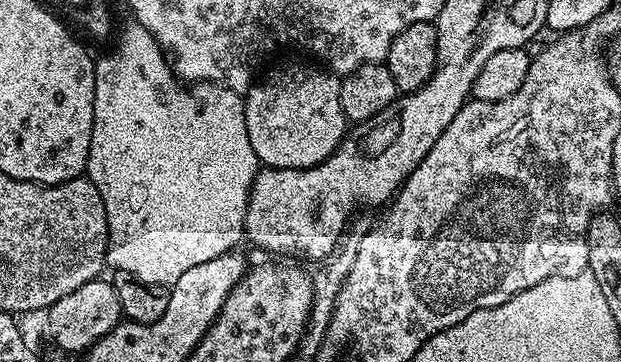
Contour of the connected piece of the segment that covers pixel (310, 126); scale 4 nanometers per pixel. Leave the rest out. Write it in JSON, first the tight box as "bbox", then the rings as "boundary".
{"bbox":[244,66,345,170],"boundary":[[[288,66],[274,71],[265,82],[257,81],[248,87],[244,98],[246,132],[250,132],[256,159],[265,167],[305,170],[326,161],[345,141],[340,78],[320,69]]]}

